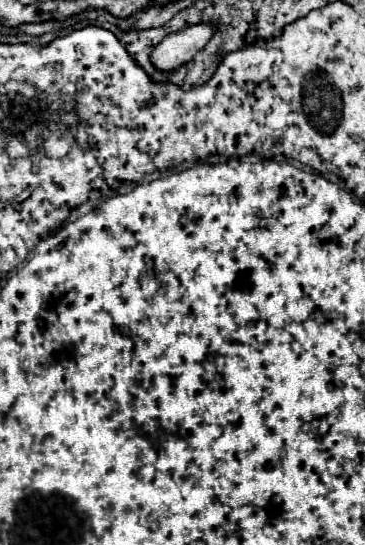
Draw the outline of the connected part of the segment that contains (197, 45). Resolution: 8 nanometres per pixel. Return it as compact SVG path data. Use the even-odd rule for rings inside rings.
M201 21L199 25L189 25L183 31L167 35L151 53L151 61L161 71L173 71L179 65L191 61L197 51L201 51L209 39L217 33L217 25Z

